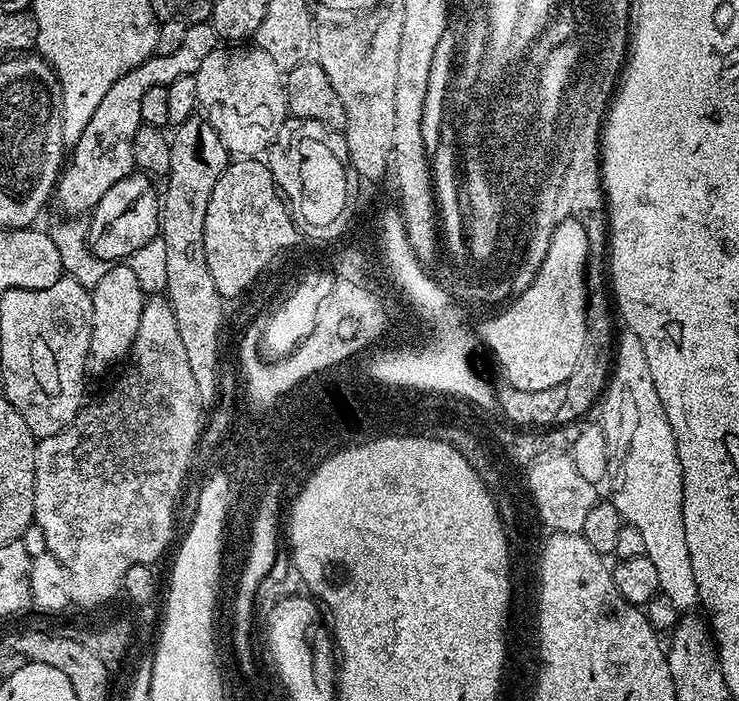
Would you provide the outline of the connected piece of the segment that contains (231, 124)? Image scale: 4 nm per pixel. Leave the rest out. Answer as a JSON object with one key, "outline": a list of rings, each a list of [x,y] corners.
{"outline":[[[230,44],[227,46],[218,46],[214,49],[214,51],[211,51],[210,54],[206,56],[205,61],[202,62],[202,66],[199,67],[195,77],[198,106],[201,108],[202,112],[204,110],[205,113],[203,112],[203,115],[205,120],[209,125],[211,125],[212,129],[215,130],[215,133],[218,134],[219,140],[223,142],[223,144],[229,150],[229,153],[238,158],[254,158],[262,153],[265,153],[272,140],[277,136],[278,130],[281,129],[290,114],[288,110],[287,83],[285,82],[280,68],[274,65],[274,60],[270,58],[270,56],[261,48],[251,45],[248,47],[248,44]]]}

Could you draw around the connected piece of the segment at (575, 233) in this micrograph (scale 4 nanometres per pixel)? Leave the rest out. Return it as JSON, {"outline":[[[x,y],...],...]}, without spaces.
{"outline":[[[573,219],[564,220],[554,230],[542,266],[530,282],[528,289],[520,293],[503,310],[497,311],[500,313],[493,320],[486,321],[481,328],[479,326],[479,339],[484,339],[485,346],[492,351],[493,358],[500,363],[505,378],[512,383],[509,385],[515,391],[541,392],[560,388],[574,370],[587,332],[589,288],[585,281],[585,268],[588,254],[588,238],[582,224]]]}

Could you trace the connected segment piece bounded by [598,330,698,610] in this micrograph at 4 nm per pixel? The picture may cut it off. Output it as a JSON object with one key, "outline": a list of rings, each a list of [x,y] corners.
{"outline":[[[624,330],[615,337],[614,340],[614,359],[611,361],[610,375],[602,397],[602,403],[599,405],[598,423],[606,434],[606,454],[608,455],[608,475],[606,485],[612,491],[610,503],[616,507],[621,521],[624,524],[633,524],[642,534],[642,542],[646,542],[644,555],[654,562],[654,567],[658,573],[658,582],[660,583],[660,592],[674,602],[677,610],[692,610],[697,607],[696,587],[694,586],[694,570],[690,570],[690,550],[686,546],[686,530],[682,526],[682,466],[678,462],[678,450],[674,442],[674,430],[670,430],[670,422],[666,418],[666,410],[662,410],[662,402],[658,402],[658,390],[654,390],[654,378],[650,378],[650,366],[646,366],[646,350],[642,350],[642,342],[638,342],[638,334]]]}

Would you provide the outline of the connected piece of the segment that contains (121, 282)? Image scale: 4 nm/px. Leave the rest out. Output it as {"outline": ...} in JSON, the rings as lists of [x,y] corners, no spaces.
{"outline":[[[116,262],[105,267],[102,278],[91,289],[92,333],[88,362],[93,369],[108,368],[115,360],[123,361],[131,353],[132,343],[138,334],[138,322],[142,318],[146,293],[126,262]]]}

